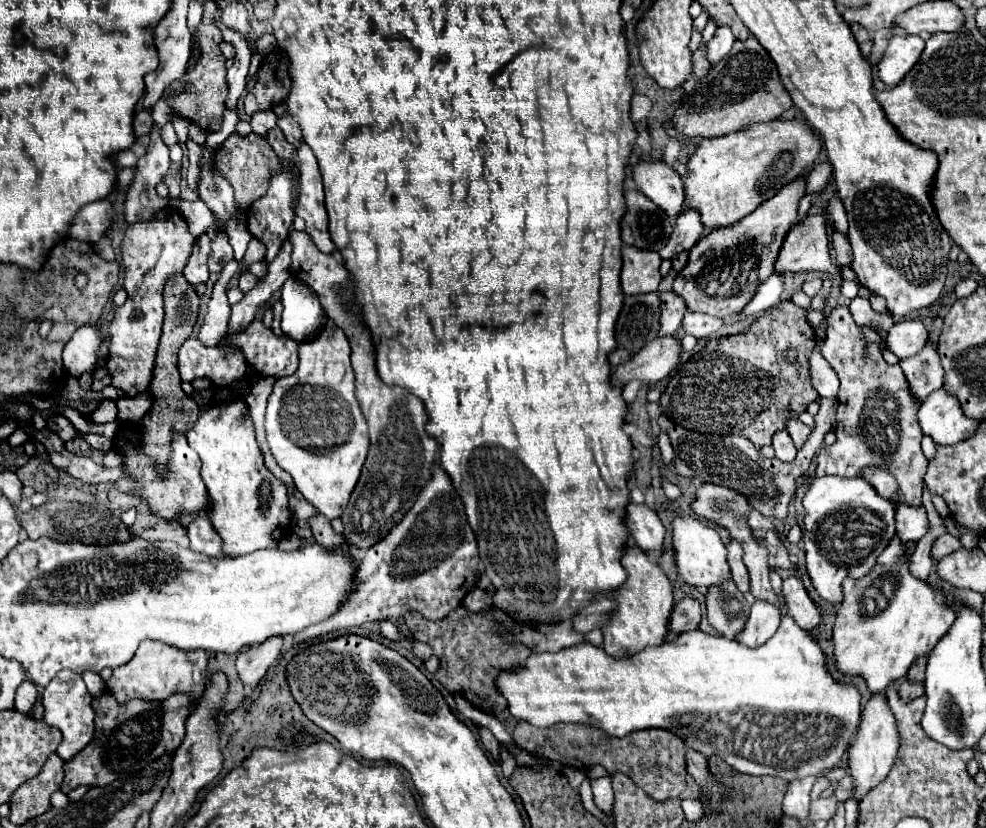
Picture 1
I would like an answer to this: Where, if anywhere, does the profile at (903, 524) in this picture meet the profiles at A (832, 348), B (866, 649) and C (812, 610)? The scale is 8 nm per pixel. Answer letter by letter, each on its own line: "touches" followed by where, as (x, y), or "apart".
A: touches (911, 505)
B: touches (898, 539)
C: apart

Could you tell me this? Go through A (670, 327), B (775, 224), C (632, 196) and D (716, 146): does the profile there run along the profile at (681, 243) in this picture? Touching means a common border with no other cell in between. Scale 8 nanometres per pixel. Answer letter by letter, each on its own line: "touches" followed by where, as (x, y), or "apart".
A: apart
B: touches (697, 242)
C: touches (669, 237)
D: touches (698, 218)

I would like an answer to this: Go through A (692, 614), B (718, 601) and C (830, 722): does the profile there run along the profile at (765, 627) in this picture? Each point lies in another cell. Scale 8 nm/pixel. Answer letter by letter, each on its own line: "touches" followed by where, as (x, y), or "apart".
A: apart
B: touches (745, 622)
C: touches (766, 641)

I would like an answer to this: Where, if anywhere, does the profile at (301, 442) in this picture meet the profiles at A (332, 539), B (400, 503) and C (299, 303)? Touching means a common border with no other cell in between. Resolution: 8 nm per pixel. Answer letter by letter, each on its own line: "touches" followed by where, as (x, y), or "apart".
A: touches (325, 516)
B: touches (360, 408)
C: touches (316, 335)

